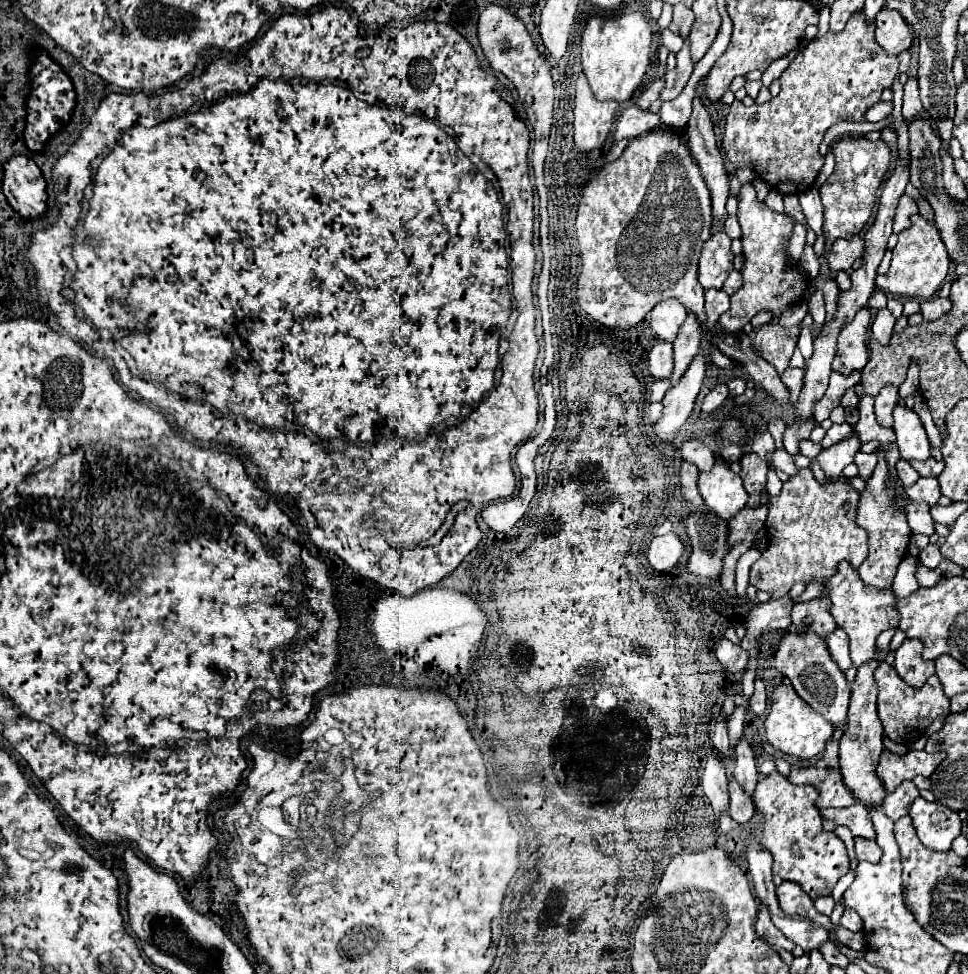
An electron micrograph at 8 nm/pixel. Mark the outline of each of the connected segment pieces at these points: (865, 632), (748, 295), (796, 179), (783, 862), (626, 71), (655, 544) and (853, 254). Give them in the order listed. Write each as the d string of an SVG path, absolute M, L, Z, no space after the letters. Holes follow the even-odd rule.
M841 561L839 567L837 567L837 575L833 575L833 579L809 583L807 589L799 597L793 599L793 603L811 601L811 599L817 599L821 595L827 595L831 599L831 615L837 621L837 625L851 639L851 661L853 661L855 667L861 667L861 665L865 665L867 661L873 659L873 655L875 655L875 641L877 641L879 633L899 625L899 613L895 609L893 589L891 587L887 587L887 589L873 589L873 587L865 585L861 581L859 573L851 567L851 563Z
M745 183L741 187L741 195L737 199L739 199L737 219L743 231L741 243L743 243L745 265L743 265L743 287L731 297L731 309L723 313L719 319L719 325L725 329L725 333L741 331L753 319L753 315L761 311L773 311L773 315L779 317L789 305L801 301L803 291L809 285L807 275L797 265L791 265L785 255L785 245L793 231L793 221L787 215L775 213L773 209L765 207L765 203L757 199L757 193L751 183Z
M853 13L843 33L827 33L825 37L813 41L803 49L791 65L781 75L781 93L763 103L745 107L741 101L733 101L725 135L723 135L723 149L729 155L729 163L733 167L749 165L761 179L765 179L773 189L783 195L797 195L803 189L811 189L813 181L823 167L823 157L819 155L819 143L823 141L825 131L835 125L837 121L863 121L865 111L879 103L883 89L887 83L899 73L899 59L883 51L879 43L875 43L875 25L865 23L865 13Z
M773 771L769 777L757 783L753 801L757 811L763 815L763 829L761 829L761 847L765 851L771 851L773 855L773 875L779 875L783 881L795 881L801 885L801 889L815 901L817 897L831 895L835 883L849 871L849 857L845 843L835 835L827 833L821 827L821 815L819 809L813 805L817 797L817 791L811 785L793 785L783 775Z
M641 11L623 13L615 19L605 19L599 15L591 17L581 35L581 63L583 73L587 75L589 85L593 89L593 95L597 95L599 101L629 101L633 91L641 85L643 75L647 71L651 43L653 31Z
M675 533L655 537L647 549L649 565L661 573L669 573L683 555L685 547ZM669 565L669 567L667 567Z
M855 235L849 241L837 239L837 243L833 243L831 247L831 253L825 251L825 257L827 257L829 269L835 273L835 271L849 271L851 263L859 259L861 253L863 253L863 239Z

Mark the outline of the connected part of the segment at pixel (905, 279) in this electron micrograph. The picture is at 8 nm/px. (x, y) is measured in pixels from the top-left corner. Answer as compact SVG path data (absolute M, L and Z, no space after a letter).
M919 213L911 215L911 227L899 233L899 241L893 249L891 267L885 275L877 277L877 287L899 297L915 297L915 299L929 299L933 297L939 287L943 285L949 271L949 255L941 241L941 235L935 223L923 219Z

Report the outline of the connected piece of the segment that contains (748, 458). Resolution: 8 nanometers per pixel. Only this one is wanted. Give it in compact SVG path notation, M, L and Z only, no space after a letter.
M745 451L741 457L741 479L749 495L749 507L757 507L761 499L761 489L765 487L765 461L753 451Z

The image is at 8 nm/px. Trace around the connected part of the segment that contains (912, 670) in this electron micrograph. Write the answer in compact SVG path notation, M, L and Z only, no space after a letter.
M905 639L903 645L895 651L893 667L897 675L913 689L921 689L925 681L935 673L935 663L925 661L921 653L923 653L923 643L919 639Z

